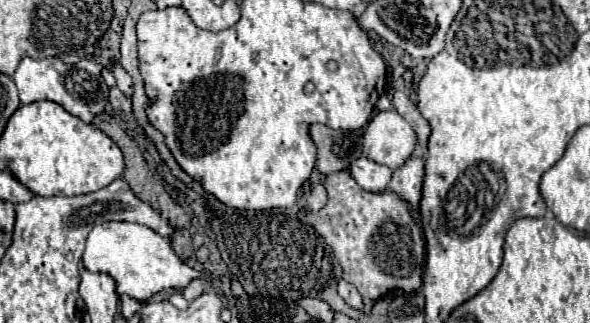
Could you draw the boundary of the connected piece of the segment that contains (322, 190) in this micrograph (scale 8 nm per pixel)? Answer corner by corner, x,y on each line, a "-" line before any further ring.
320,183
320,185
314,185
314,187
312,187
312,193
310,193
310,197
306,199
304,207
310,209
310,211
318,211
318,209
322,209
322,207
326,205
326,201
328,201
326,187

